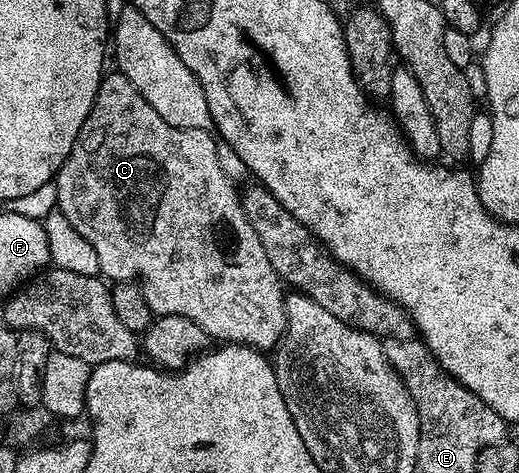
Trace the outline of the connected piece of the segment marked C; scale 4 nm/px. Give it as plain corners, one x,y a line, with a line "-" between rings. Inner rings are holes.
109,72
102,77
99,92
95,96
95,104
91,112
87,112
87,120
83,120
83,128
79,128
79,136
75,136
75,144
71,152
59,168
55,179
56,186
56,209
71,222
71,227
75,228
75,232
79,232
79,236
94,248
99,260
100,273
113,284
136,282
143,292
143,300
147,300
154,315
187,316
187,320
195,320
195,324
199,324
209,334
210,339
218,343
252,346
254,350
262,352
272,351
285,337
286,287
277,277
275,268
271,268
271,260
267,260
267,252
263,252
263,244
259,236
255,234
255,228
251,228
251,220
247,220
243,212
241,194
233,187
236,186
234,179
225,177
223,164
219,164
217,155
217,138
203,128
179,128
167,124
167,120
163,120
163,116
159,116
159,112
155,112
155,108
151,108
147,100
143,100
135,84
131,84
131,80
127,80
125,74
-
221,218
225,221
226,228
233,233
234,246
230,254
225,254
224,248
217,243
217,225
220,224

